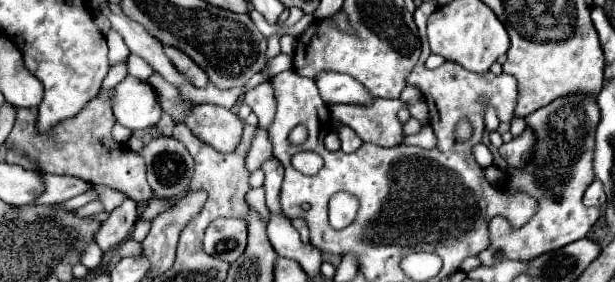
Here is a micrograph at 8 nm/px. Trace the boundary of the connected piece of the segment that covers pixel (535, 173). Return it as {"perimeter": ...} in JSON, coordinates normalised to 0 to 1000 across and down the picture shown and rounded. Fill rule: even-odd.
{"perimeter":[[[925,330],[906,344],[893,372],[873,387],[854,415],[857,457],[870,479],[863,571],[828,613],[821,677],[857,684],[873,706],[870,762],[844,812],[837,812],[824,770],[805,762],[795,784],[795,876],[779,897],[785,940],[802,933],[802,904],[815,890],[824,918],[860,926],[889,890],[902,890],[948,848],[964,791],[974,777],[974,734],[951,734],[948,684],[967,635],[964,543],[967,543],[967,457],[974,443],[974,372],[961,330]]]}

